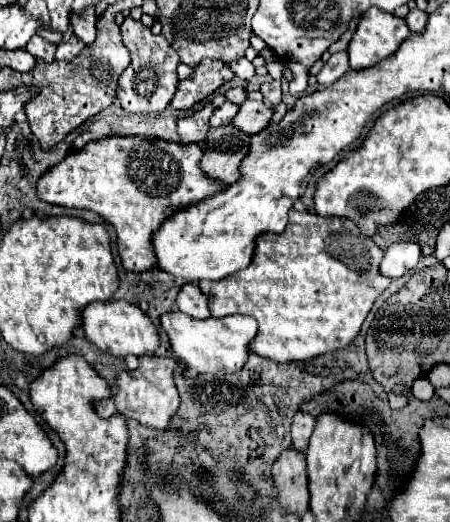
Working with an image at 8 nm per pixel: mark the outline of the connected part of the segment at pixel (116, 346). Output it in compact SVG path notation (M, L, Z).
M111 300L107 304L93 302L91 306L87 306L83 310L83 332L87 340L93 342L99 350L117 358L125 358L129 354L133 356L153 354L161 346L161 338L151 318L139 306L125 300Z

